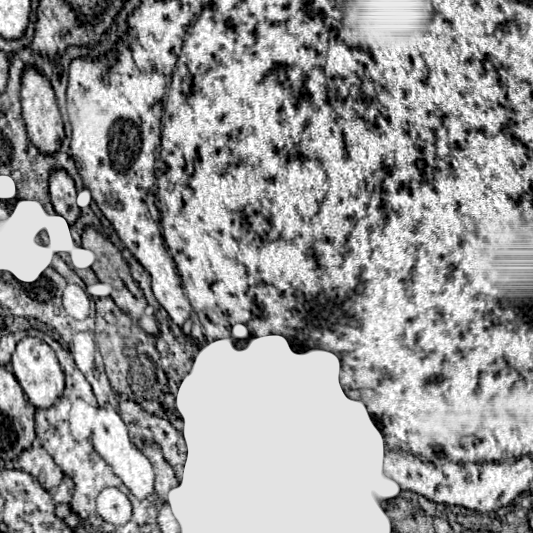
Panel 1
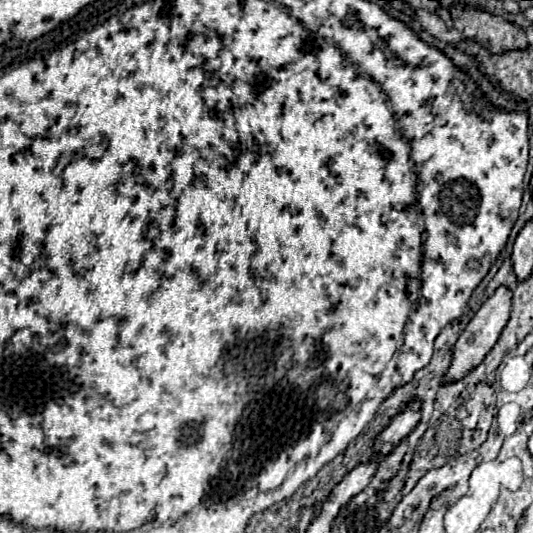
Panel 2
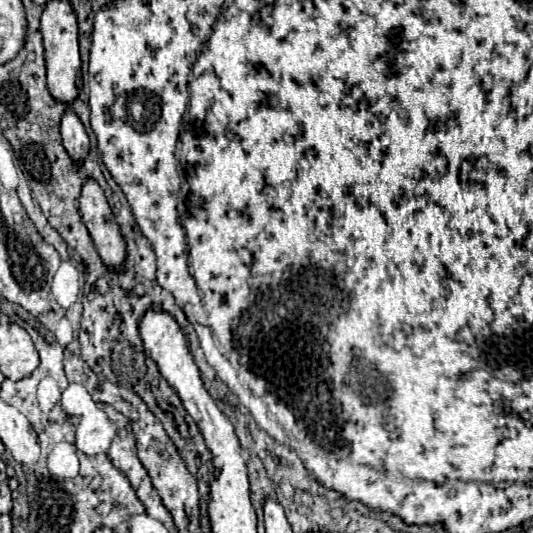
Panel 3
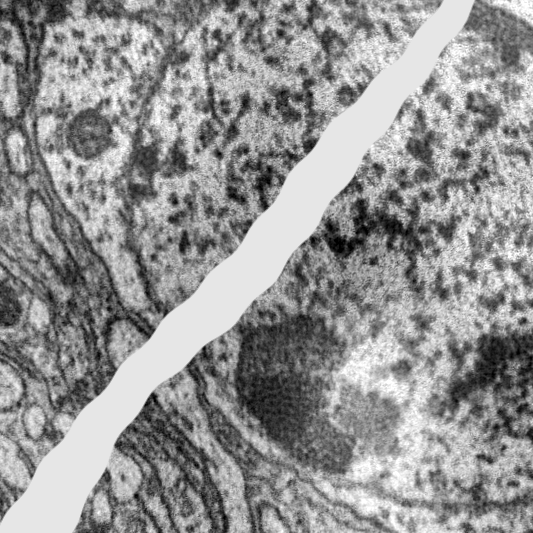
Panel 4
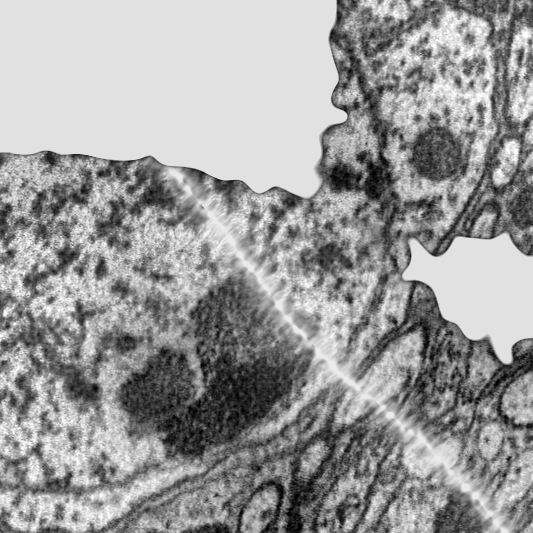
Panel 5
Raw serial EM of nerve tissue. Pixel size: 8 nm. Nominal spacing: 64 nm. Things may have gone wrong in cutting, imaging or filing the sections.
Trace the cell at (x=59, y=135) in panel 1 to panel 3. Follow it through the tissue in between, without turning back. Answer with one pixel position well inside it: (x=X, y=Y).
(x=59, y=25)

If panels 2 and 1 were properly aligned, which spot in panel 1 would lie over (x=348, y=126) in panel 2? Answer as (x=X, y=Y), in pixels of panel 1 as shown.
(x=220, y=60)

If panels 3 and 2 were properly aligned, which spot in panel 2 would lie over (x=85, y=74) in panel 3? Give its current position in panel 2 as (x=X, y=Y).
(x=531, y=166)

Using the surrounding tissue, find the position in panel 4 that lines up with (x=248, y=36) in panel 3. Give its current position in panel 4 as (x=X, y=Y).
(x=198, y=73)

